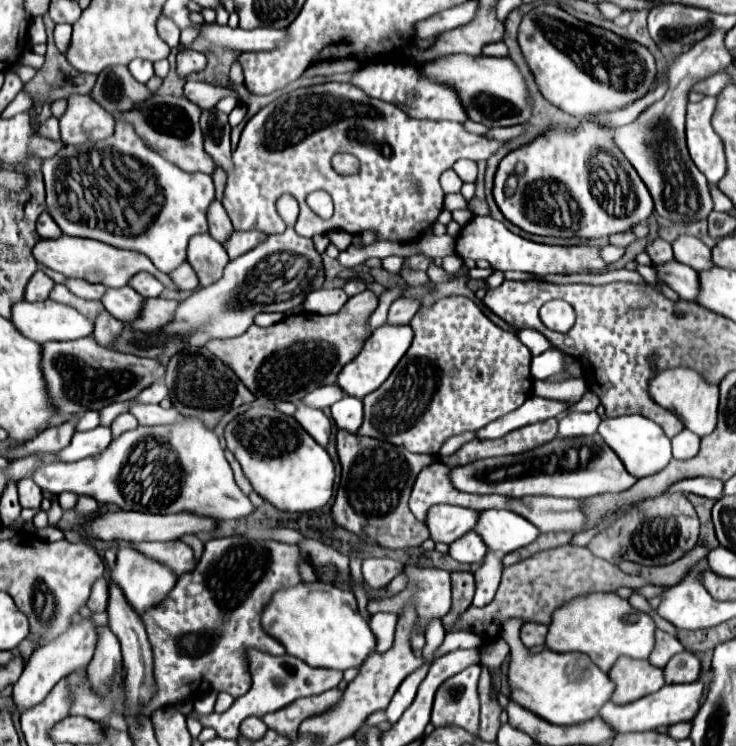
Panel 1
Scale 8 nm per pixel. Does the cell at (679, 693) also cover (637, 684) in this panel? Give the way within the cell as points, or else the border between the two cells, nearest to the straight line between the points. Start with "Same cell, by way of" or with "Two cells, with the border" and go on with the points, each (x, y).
Two cells, with the border (611, 701), (620, 705), (630, 704), (631, 702), (643, 699), (643, 696), (658, 692), (666, 683)

